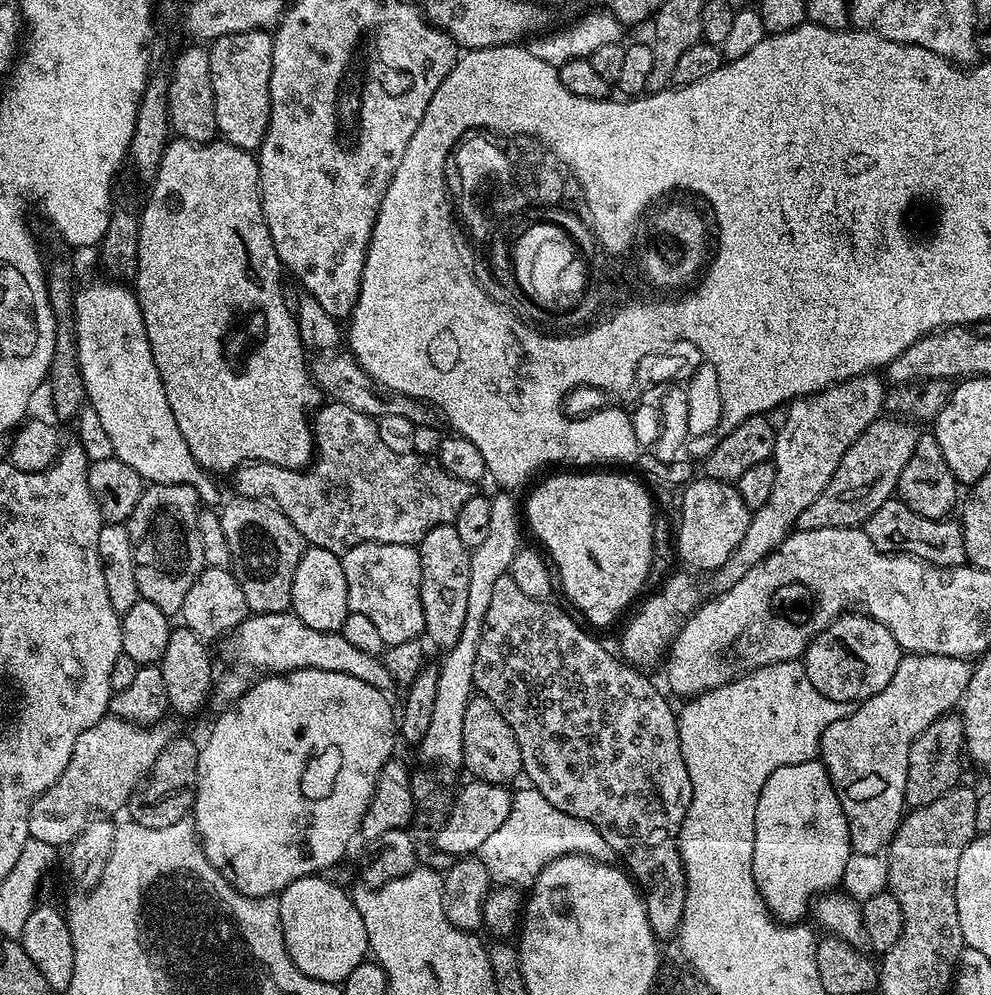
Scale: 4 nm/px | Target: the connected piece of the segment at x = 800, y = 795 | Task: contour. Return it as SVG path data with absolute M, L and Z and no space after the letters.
M819 759L807 760L806 762L798 762L790 766L778 766L778 770L774 770L774 774L770 774L770 778L766 778L766 786L762 786L762 794L758 794L758 806L754 814L754 858L752 859L752 873L754 874L754 882L758 886L758 890L762 894L762 898L766 902L769 912L776 917L777 920L792 926L805 915L810 912L810 902L815 901L816 897L831 892L837 887L836 884L848 872L848 859L852 857L852 843L850 842L850 834L848 833L848 823L846 822L846 814L842 810L842 802L838 802L838 794L832 785L832 779L823 763Z

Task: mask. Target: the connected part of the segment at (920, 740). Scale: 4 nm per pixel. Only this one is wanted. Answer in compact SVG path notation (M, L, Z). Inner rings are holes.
M949 714L938 718L930 726L926 726L926 730L922 730L922 734L918 734L918 738L910 746L908 751L908 769L906 770L906 794L904 795L905 805L909 809L921 808L922 806L930 806L930 802L938 802L938 798L942 798L942 794L946 794L950 789L957 787L961 783L960 780L960 756L962 760L962 753L964 752L964 724L961 722L959 715Z

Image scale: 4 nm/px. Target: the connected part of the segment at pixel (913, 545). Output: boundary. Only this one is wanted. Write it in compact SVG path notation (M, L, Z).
M899 498L882 502L882 506L878 506L874 514L870 514L870 518L864 521L862 527L879 552L896 554L903 550L907 555L923 560L925 564L934 564L945 570L963 565L968 559L964 531L955 519L926 518L910 510L910 506L906 506Z

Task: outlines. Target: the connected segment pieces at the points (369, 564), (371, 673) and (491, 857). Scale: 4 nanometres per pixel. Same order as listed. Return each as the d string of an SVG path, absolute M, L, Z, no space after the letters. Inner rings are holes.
M353 544L340 556L342 570L346 574L346 594L349 612L363 614L382 634L382 642L393 645L410 642L424 632L424 611L420 597L420 554L410 544Z
M290 610L250 614L235 628L235 636L239 659L264 674L283 674L299 668L317 668L362 678L362 682L383 693L387 693L388 687L394 684L394 679L380 656L371 656L364 650L350 646L350 642L346 642L340 632L310 630L310 626L306 626L306 622L302 622Z
M524 786L521 792L513 793L510 814L498 830L482 842L476 856L486 866L495 885L516 886L520 881L520 868L532 868L532 872L538 875L547 864L563 856L588 856L592 860L608 862L614 853L606 838L602 838L590 822L554 810L536 788Z

